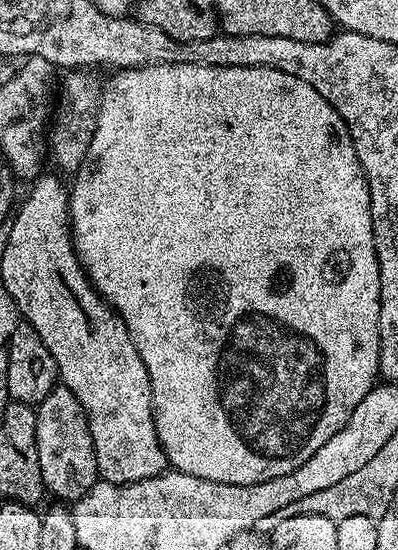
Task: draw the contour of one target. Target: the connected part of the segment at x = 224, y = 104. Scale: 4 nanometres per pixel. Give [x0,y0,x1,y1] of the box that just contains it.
[68,63,380,485]

